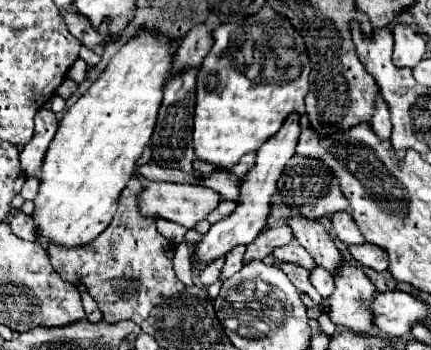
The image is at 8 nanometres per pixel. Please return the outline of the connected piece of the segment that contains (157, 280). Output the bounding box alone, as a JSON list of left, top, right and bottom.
[46,174,184,324]

